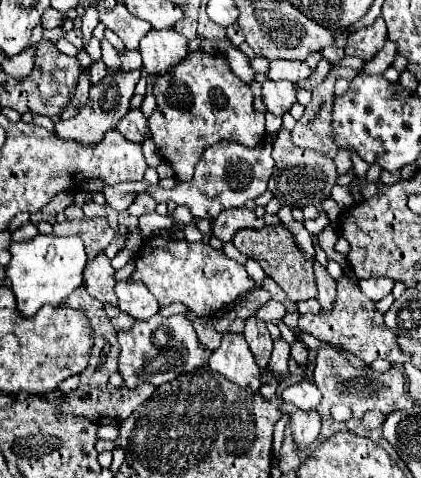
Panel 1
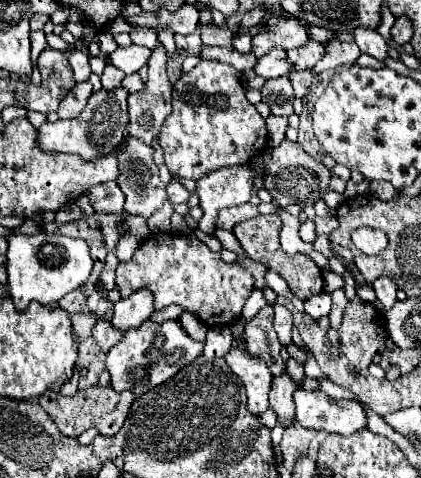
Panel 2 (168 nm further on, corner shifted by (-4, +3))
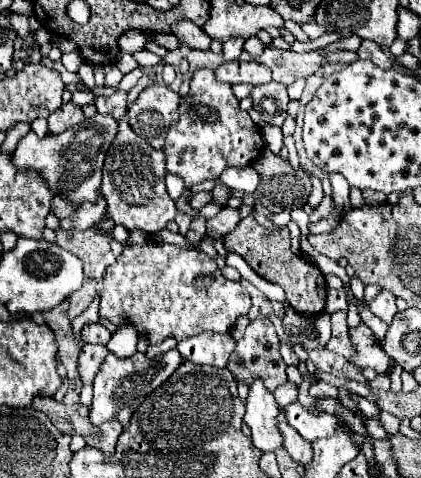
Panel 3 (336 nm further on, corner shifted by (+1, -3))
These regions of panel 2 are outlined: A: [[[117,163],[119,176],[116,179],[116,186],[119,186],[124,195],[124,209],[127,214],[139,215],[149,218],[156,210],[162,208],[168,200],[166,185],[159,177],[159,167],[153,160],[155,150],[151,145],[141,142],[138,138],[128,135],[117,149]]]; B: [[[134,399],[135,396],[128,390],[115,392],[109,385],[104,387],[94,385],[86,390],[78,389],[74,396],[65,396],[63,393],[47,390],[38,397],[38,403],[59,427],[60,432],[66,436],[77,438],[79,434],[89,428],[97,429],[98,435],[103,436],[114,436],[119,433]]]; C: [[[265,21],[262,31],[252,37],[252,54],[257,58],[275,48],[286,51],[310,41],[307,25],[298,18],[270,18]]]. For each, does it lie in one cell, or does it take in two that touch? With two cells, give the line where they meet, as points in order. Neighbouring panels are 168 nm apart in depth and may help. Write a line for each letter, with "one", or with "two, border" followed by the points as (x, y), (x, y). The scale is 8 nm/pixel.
A: one
B: one
C: one

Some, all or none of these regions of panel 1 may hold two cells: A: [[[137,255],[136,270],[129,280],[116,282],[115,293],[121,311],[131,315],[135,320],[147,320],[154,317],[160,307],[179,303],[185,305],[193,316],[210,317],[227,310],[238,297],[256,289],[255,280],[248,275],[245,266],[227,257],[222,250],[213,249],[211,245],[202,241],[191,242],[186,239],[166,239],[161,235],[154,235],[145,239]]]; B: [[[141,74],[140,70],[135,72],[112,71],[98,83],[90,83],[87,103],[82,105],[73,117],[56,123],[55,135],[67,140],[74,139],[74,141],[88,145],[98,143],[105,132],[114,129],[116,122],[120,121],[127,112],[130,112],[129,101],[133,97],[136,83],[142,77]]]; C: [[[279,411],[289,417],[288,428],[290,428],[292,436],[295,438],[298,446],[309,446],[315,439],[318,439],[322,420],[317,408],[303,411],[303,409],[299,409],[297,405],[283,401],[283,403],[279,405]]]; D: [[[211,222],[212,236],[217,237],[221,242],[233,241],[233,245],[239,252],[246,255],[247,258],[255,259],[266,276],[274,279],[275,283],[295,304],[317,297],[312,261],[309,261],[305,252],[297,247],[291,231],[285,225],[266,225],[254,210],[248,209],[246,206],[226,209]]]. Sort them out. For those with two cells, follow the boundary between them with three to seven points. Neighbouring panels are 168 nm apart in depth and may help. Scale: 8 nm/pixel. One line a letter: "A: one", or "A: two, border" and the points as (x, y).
A: two, border (129, 279), (141, 282), (160, 306)
B: one
C: one
D: two, border (265, 226), (261, 228), (241, 228), (232, 237), (232, 240)

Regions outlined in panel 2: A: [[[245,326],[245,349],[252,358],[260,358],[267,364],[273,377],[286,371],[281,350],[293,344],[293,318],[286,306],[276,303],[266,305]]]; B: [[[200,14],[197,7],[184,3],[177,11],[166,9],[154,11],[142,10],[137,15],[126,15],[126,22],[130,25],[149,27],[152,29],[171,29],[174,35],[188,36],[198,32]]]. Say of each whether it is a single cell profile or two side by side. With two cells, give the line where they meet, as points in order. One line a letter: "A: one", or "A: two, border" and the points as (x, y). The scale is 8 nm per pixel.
A: two, border (273, 305), (273, 326), (277, 339), (282, 346)
B: one

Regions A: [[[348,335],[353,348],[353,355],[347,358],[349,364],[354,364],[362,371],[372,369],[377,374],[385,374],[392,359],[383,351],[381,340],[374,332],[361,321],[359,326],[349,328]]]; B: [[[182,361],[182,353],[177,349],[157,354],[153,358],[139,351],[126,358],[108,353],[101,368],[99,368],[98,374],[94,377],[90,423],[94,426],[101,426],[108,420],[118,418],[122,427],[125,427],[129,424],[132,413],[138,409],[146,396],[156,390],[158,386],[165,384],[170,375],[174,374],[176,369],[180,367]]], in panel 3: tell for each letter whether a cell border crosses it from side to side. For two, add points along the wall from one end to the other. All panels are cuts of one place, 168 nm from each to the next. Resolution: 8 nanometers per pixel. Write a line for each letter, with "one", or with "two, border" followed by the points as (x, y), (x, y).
A: one
B: one

